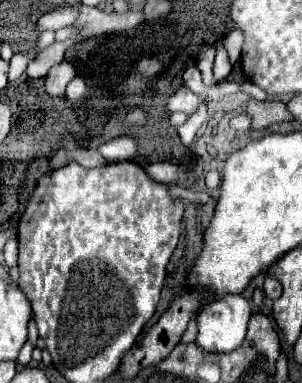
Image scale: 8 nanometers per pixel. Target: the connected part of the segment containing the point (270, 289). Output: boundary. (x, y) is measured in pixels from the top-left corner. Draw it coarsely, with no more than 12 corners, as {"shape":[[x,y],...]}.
{"shape":[[268,276],[264,294],[270,300],[282,296],[280,282]]}

